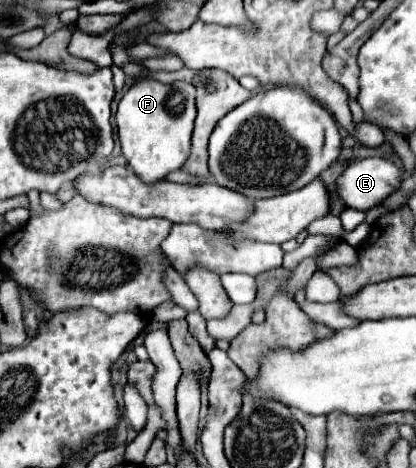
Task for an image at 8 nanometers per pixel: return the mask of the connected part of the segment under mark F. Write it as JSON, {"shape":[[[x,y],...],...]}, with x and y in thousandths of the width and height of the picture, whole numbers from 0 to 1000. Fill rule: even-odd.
{"shape":[[[334,169],[286,216],[276,246],[291,323],[315,365],[344,391],[392,387],[411,365],[440,361],[459,323],[459,284],[469,259],[469,186],[445,173],[411,182],[373,169]]]}

